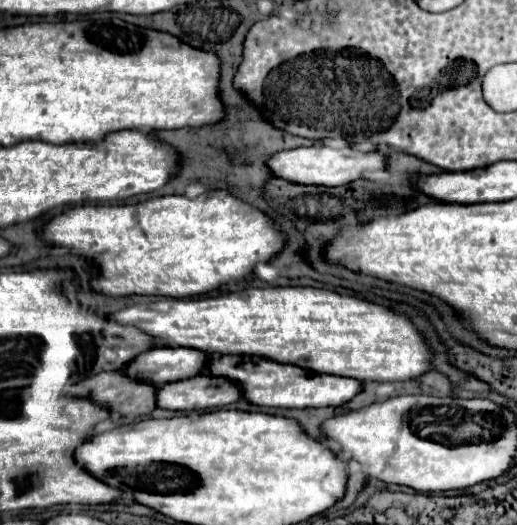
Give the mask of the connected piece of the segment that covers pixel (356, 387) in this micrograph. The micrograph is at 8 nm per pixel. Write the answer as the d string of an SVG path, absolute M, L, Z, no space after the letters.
M223 355L219 359L211 359L209 363L211 375L221 375L235 379L243 387L245 399L255 405L265 407L341 407L349 403L355 395L361 393L361 381L339 377L339 375L315 375L303 367L275 363L267 357L255 355Z

